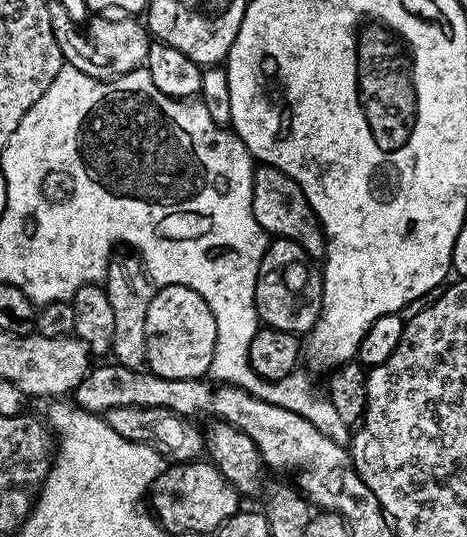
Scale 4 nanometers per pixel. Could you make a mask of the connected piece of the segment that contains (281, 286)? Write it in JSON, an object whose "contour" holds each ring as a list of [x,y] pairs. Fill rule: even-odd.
{"contour":[[[279,237],[269,242],[256,278],[256,314],[263,326],[289,331],[297,337],[303,336],[303,331],[311,332],[322,309],[322,279],[319,274],[312,275],[311,265],[302,245]]]}

